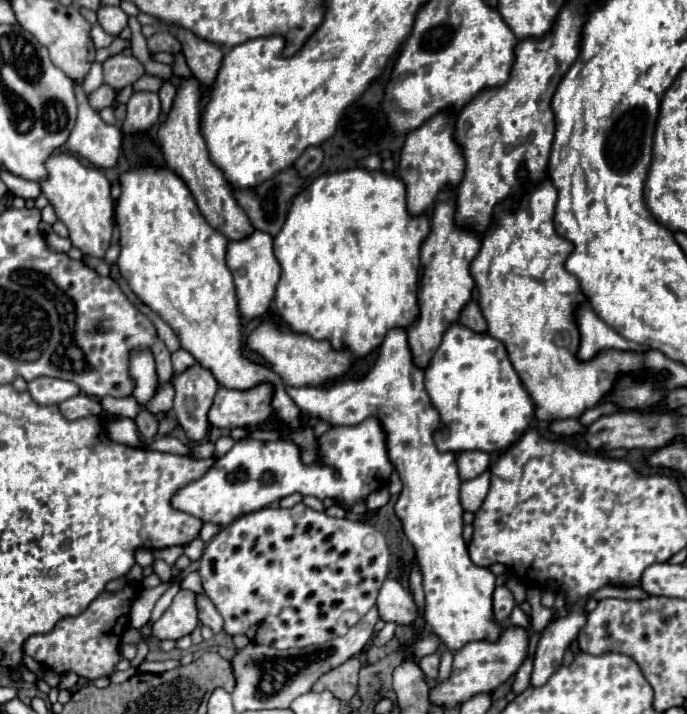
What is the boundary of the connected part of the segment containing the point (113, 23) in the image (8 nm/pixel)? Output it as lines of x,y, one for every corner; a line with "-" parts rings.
101,7
97,11
97,19
103,31
109,35
119,35
127,25
127,15
121,7

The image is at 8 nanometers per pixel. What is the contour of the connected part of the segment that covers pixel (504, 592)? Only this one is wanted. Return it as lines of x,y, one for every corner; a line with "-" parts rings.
499,585
493,591
493,617
495,617
495,621
499,621
499,623
507,621
513,607
515,607
515,601
513,601
511,591
505,585

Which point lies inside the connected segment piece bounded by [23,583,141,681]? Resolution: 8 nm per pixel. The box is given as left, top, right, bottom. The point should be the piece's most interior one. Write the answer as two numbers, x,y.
87,644

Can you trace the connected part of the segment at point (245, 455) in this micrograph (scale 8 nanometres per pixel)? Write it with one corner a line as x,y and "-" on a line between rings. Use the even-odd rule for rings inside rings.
369,417
359,425
335,425
317,437
317,445
317,459
305,465
301,461
301,447
289,439
241,439
201,479
179,489
173,497
173,507
225,527
241,515
259,511
291,493
313,495
321,501
341,499
349,505
365,501
369,493
387,485
395,469
389,461
387,437
377,417

